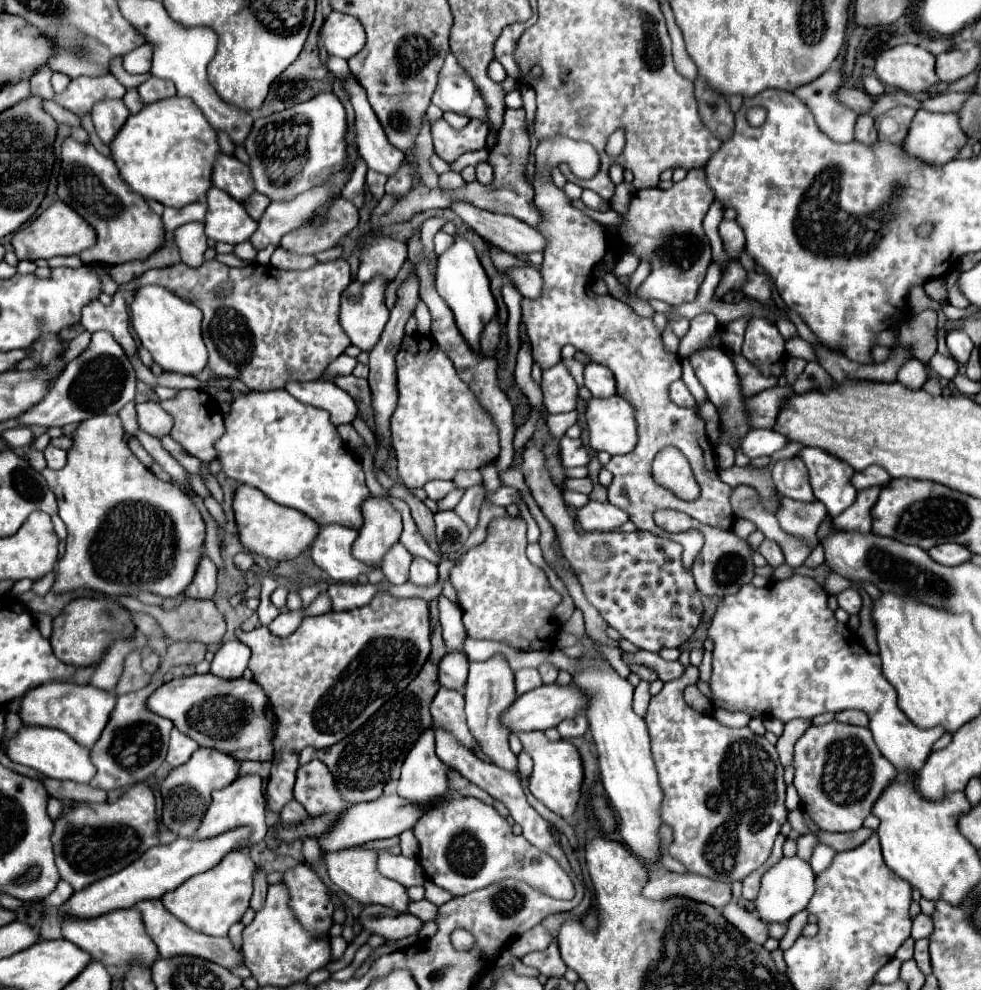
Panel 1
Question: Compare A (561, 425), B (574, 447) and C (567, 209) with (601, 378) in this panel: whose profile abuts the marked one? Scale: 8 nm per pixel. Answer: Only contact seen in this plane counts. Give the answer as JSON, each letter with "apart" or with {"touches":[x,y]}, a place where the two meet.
{"A":"apart","B":"apart","C":{"touches":[609,370]}}

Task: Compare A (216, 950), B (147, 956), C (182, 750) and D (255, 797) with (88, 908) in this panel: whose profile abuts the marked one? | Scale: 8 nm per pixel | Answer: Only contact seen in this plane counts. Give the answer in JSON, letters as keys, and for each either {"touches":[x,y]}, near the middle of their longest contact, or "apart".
{"A":{"touches":[147,899]},"B":{"touches":[97,916]},"C":"apart","D":{"touches":[226,832]}}

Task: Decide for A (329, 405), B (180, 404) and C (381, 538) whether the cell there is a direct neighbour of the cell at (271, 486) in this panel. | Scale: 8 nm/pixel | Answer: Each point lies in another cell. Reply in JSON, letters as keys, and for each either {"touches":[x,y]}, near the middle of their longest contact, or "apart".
{"A":{"touches":[311,406]},"B":{"touches":[219,438]},"C":{"touches":[361,512]}}

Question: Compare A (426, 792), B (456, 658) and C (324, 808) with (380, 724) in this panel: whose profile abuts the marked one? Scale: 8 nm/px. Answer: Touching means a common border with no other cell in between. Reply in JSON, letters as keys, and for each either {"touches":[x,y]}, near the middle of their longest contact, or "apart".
{"A":{"touches":[408,752]},"B":{"touches":[438,670]},"C":{"touches":[332,778]}}

